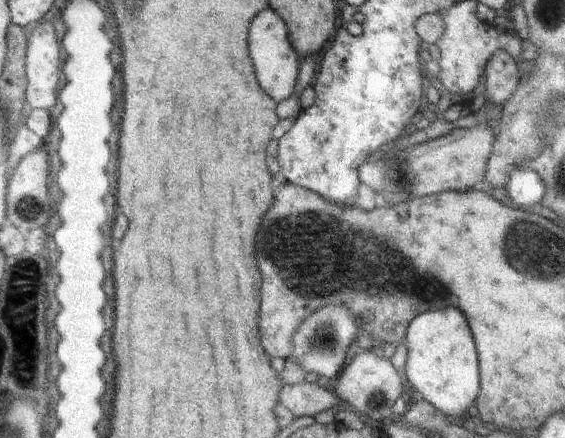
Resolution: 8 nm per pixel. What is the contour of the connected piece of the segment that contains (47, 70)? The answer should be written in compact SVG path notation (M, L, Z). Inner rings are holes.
M38 24L30 34L25 52L25 73L27 87L26 104L31 109L49 111L58 94L60 50L52 24Z

